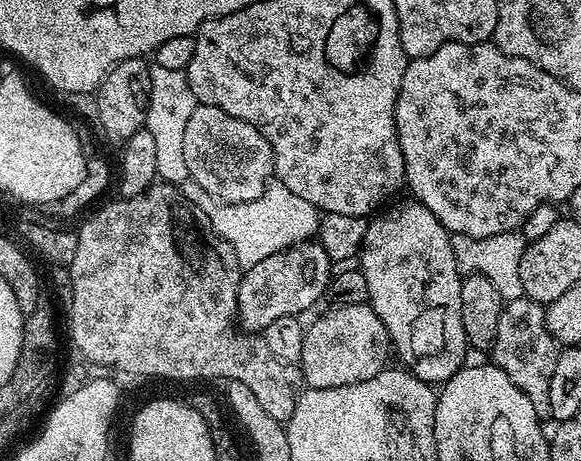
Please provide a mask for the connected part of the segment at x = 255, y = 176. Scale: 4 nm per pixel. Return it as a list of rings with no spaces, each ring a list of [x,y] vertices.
[[[195,106],[188,126],[184,128],[184,162],[188,165],[189,182],[200,185],[219,203],[256,201],[272,181],[274,154],[264,136],[248,121],[224,113],[224,109]]]

